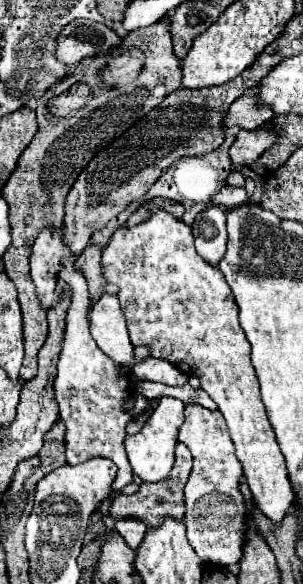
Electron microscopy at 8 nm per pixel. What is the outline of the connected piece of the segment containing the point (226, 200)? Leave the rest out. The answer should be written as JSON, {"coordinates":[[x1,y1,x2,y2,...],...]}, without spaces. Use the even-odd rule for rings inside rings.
{"coordinates":[[223,186,211,200,211,206,221,206,221,208,235,208,247,200,247,192,243,190,229,190,229,186]]}

